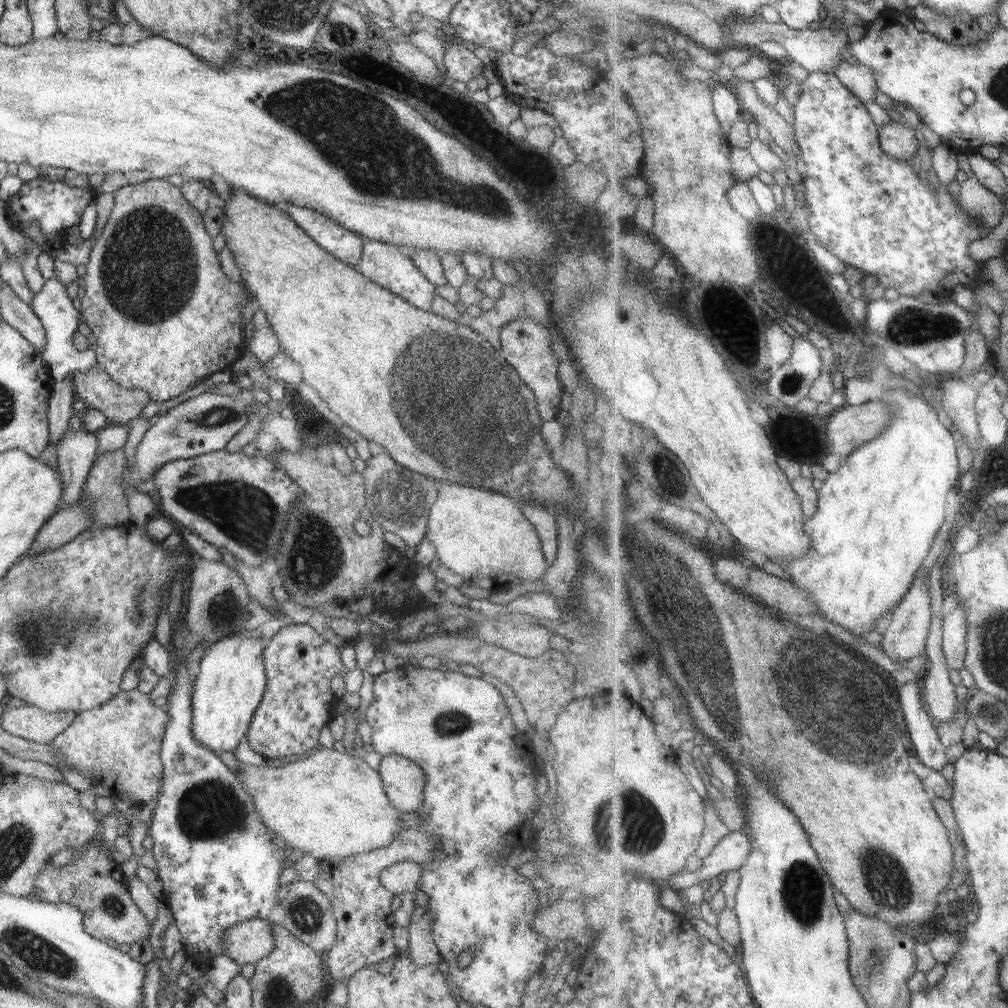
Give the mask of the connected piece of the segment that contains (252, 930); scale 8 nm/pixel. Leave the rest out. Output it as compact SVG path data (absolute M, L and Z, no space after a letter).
M250 919L223 932L224 954L240 966L255 965L274 948L270 919Z

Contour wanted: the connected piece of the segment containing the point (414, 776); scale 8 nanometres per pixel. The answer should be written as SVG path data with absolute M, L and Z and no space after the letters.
M398 756L382 757L379 772L389 803L401 813L415 813L422 804L425 772L418 763Z

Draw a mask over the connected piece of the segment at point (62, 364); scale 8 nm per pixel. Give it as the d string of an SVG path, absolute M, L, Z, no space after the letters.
M56 278L45 281L42 290L36 293L29 302L32 312L38 317L43 324L45 330L46 344L40 352L40 356L44 361L44 366L48 370L48 374L55 380L56 385L69 378L73 372L85 373L97 363L94 352L80 352L73 345L73 336L76 329L83 329L78 316L80 310L78 303L75 303L68 297L66 287Z

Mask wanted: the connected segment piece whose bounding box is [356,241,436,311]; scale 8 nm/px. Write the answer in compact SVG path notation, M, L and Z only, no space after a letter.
M380 241L366 242L356 269L374 284L397 294L406 302L412 303L416 308L423 311L431 310L431 304L436 296L435 286L421 273L421 270L416 268L410 257L402 254L397 245Z

